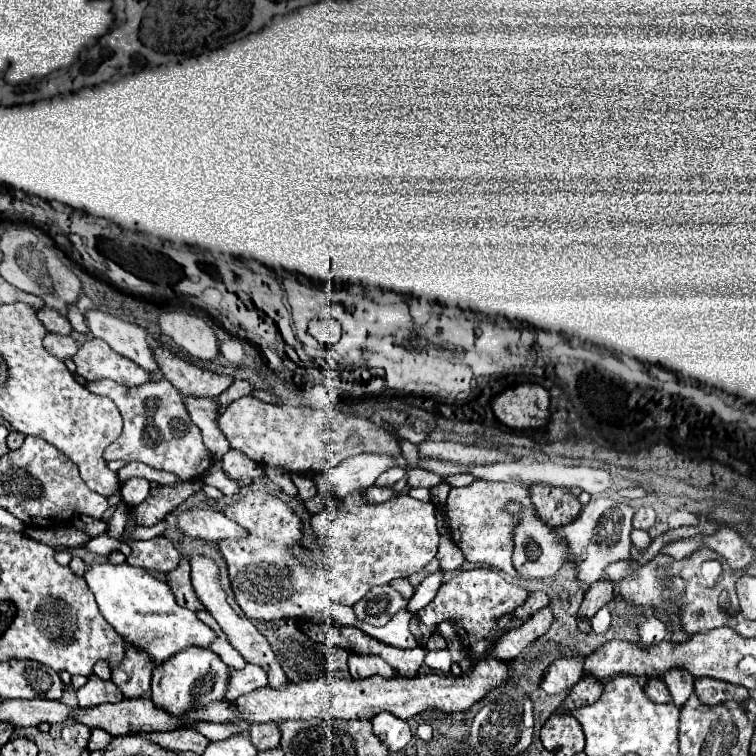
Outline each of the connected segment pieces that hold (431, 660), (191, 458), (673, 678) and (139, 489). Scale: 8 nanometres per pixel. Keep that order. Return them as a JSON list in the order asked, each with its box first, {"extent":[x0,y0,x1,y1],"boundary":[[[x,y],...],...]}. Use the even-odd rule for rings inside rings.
[{"extent":[426,650,452,674],"boundary":[[[436,650],[432,654],[428,654],[426,664],[430,666],[430,670],[434,670],[436,674],[448,674],[450,666],[452,666],[452,658],[448,650]]]},{"extent":[86,380,212,480],"boundary":[[[94,380],[86,384],[94,394],[108,396],[118,406],[124,418],[124,430],[118,440],[114,440],[106,452],[106,460],[126,460],[126,462],[144,462],[156,470],[172,472],[182,480],[202,478],[212,464],[212,456],[202,442],[198,426],[190,420],[190,414],[184,406],[178,390],[166,380],[150,380],[138,388],[128,388],[112,380]]]},{"extent":[662,670,694,708],"boundary":[[[674,670],[672,674],[664,674],[662,680],[666,682],[666,686],[668,686],[668,690],[670,690],[672,702],[674,702],[678,708],[682,708],[684,702],[688,700],[688,696],[690,696],[692,690],[694,690],[694,688],[692,688],[692,684],[694,684],[692,676],[690,676],[690,674],[684,674],[684,670]]]},{"extent":[122,478,150,506],"boundary":[[[130,478],[122,488],[122,498],[130,506],[138,506],[150,494],[150,482],[146,478]]]}]

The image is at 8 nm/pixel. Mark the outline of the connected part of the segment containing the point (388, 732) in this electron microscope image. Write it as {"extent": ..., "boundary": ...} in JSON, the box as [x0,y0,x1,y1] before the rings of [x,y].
{"extent":[370,714,412,752],"boundary":[[[376,714],[370,722],[374,736],[386,744],[388,752],[400,752],[412,738],[410,726],[392,714]]]}

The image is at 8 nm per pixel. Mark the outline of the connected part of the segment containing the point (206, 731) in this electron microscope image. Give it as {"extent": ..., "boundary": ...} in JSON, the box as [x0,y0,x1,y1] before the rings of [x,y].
{"extent":[184,722,245,742],"boundary":[[[198,722],[192,725],[185,725],[184,728],[195,729],[202,735],[206,736],[211,742],[225,740],[234,734],[242,734],[245,729],[239,724],[215,724]]]}

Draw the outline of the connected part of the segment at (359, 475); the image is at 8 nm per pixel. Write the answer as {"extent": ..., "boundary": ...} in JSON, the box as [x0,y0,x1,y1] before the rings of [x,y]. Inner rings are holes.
{"extent":[312,454,406,498],"boundary":[[[358,454],[358,456],[344,460],[336,468],[328,470],[326,474],[316,474],[312,480],[326,498],[328,498],[328,494],[332,498],[344,498],[356,490],[364,490],[364,488],[372,486],[374,480],[378,478],[378,474],[382,474],[384,468],[392,466],[394,462],[406,466],[404,456],[398,456],[396,460],[392,460],[390,456]]]}

